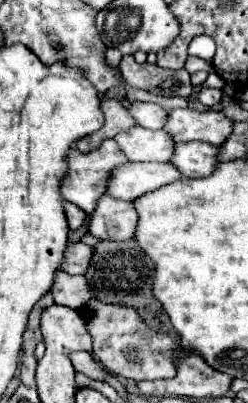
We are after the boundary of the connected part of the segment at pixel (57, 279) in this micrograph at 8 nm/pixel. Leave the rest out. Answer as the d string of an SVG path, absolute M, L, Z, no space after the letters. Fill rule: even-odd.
M66 272L54 274L54 284L50 290L56 304L70 306L74 310L84 308L90 302L90 290L84 276L72 276Z

